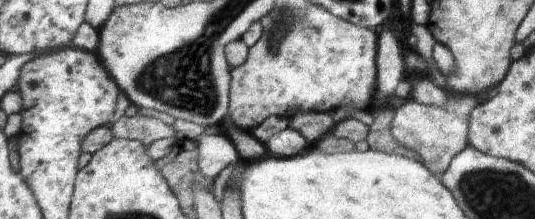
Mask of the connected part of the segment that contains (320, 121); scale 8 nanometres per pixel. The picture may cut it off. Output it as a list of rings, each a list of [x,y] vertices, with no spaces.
[[[298,112],[288,118],[289,126],[301,133],[310,143],[318,142],[335,126],[330,112]]]

